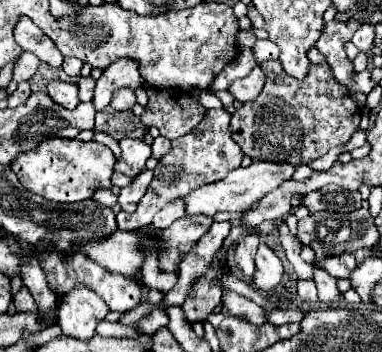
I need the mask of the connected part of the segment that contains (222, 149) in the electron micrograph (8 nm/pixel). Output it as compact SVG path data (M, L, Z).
M208 110L204 120L186 136L172 142L170 154L166 154L160 164L154 168L154 178L148 192L138 202L138 208L134 214L116 214L116 222L120 230L136 230L142 226L148 226L154 218L154 214L166 203L177 198L183 198L198 186L218 182L226 178L226 174L240 166L242 162L242 150L238 150L238 144L230 138L230 114L226 110Z

